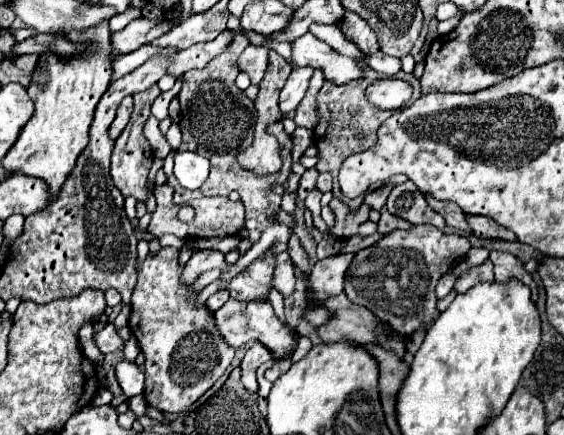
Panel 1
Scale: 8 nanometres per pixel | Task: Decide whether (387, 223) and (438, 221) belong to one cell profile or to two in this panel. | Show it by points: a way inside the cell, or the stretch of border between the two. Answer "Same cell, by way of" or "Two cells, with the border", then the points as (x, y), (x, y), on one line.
Two cells, with the border (385, 207), (387, 211), (407, 220), (413, 225)

